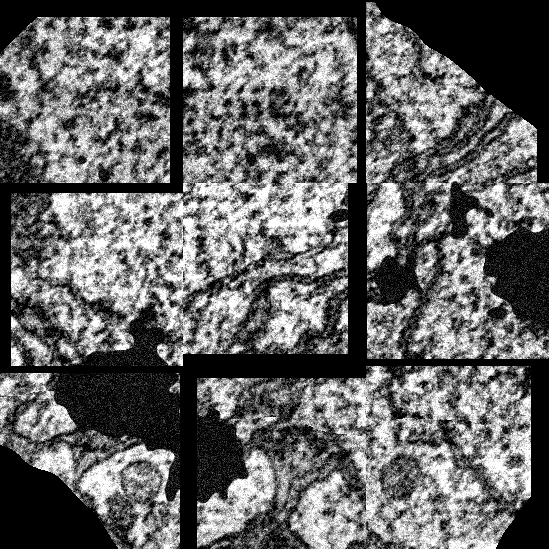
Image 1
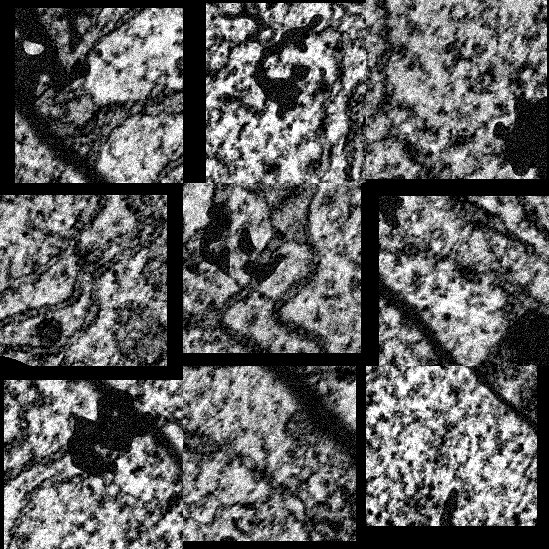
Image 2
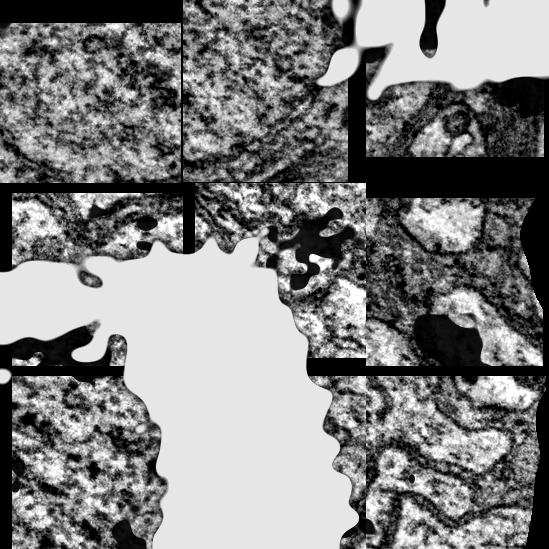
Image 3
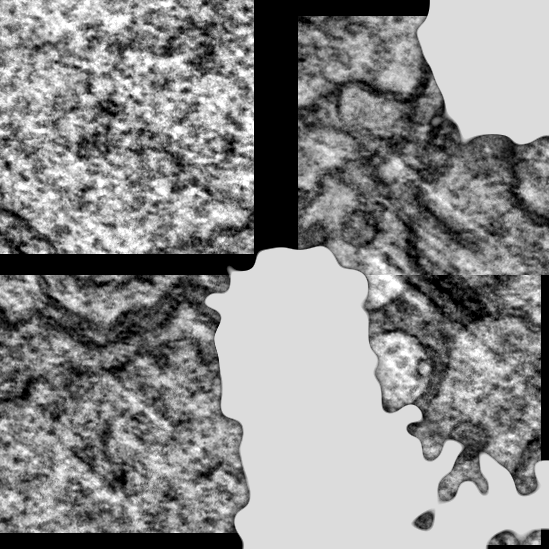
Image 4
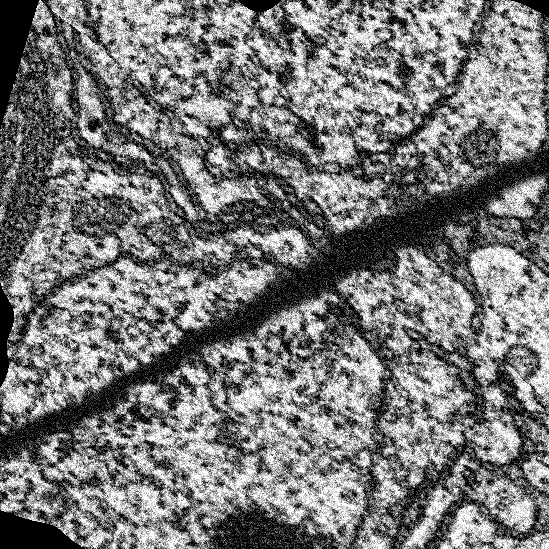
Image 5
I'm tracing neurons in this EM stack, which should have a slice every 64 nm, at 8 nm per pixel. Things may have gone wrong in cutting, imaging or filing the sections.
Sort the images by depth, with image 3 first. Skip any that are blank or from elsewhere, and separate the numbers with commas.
3, 2, 5, 4, 1

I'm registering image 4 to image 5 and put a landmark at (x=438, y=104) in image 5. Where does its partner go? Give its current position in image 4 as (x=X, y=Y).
(x=517, y=468)

